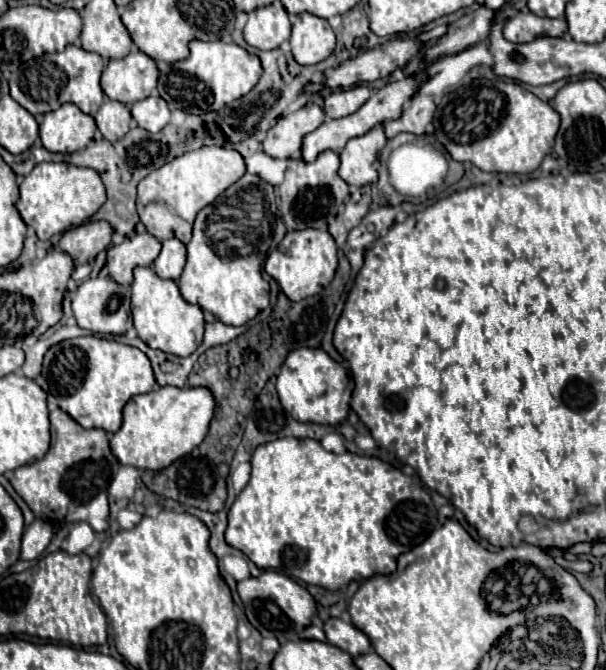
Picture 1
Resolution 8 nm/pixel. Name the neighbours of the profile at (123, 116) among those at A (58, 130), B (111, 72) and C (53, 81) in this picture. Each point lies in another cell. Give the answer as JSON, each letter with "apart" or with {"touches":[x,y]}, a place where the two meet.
{"A":{"touches":[95,125]},"B":{"touches":[117,101]},"C":{"touches":[99,107]}}

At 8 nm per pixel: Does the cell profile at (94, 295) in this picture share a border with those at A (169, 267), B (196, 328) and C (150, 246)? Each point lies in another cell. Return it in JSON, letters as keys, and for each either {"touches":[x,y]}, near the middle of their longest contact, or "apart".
{"A":"apart","B":{"touches":[130,303]},"C":{"touches":[116,281]}}

